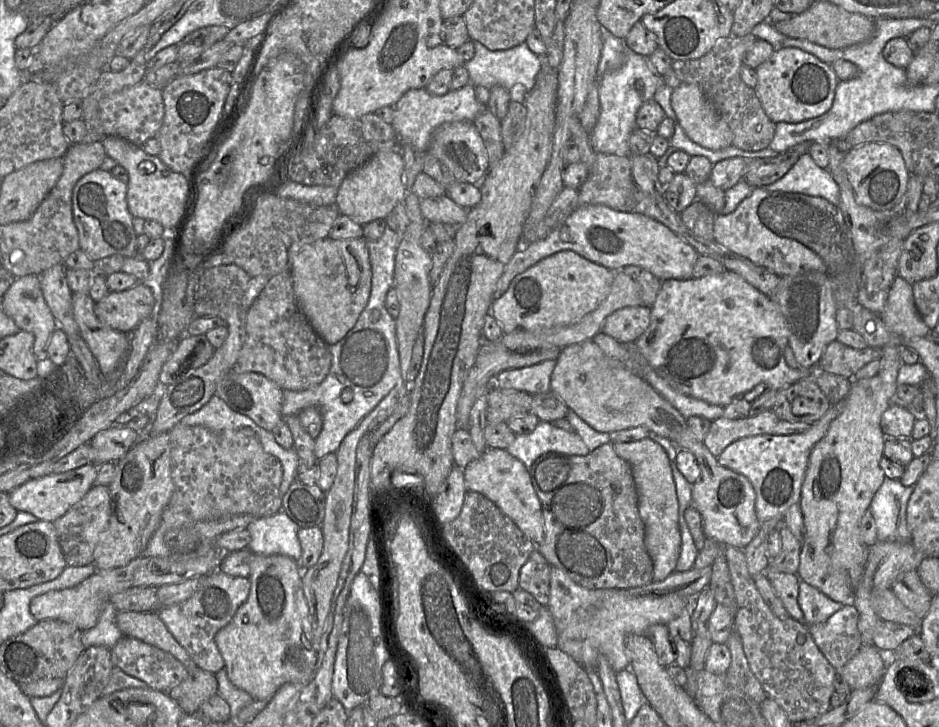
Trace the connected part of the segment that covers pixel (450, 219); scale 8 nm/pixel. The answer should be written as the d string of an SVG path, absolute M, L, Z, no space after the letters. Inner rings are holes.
M447 194L420 201L426 223L442 222L460 227L467 219L468 210L457 205Z

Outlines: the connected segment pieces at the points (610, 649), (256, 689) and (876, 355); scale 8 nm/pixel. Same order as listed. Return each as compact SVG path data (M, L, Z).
M551 566L547 607L555 625L557 648L580 665L593 667L595 671L596 659L603 655L612 669L619 672L629 668L625 653L625 639L628 635L645 635L647 629L654 624L667 625L686 608L690 608L692 615L696 597L677 594L646 595L642 594L642 587L590 590L580 587L561 569Z
M252 554L250 560L250 592L228 625L220 629L215 642L224 660L230 682L247 692L253 700L269 702L287 683L307 683L314 672L317 654L312 645L312 626L308 604L302 588L303 569L285 555Z
M834 340L824 349L818 367L828 373L851 378L860 368L882 357L881 347L855 349Z

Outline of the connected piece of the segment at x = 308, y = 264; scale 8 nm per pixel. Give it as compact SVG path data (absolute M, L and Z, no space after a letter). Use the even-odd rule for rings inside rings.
M363 237L319 239L293 253L290 272L296 303L316 334L327 344L340 341L355 325L367 305L371 290L371 266Z

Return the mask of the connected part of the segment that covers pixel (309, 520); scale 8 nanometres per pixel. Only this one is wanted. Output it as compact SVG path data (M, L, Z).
M295 480L282 497L281 510L294 521L299 528L321 527L325 515L325 493L316 484L305 485Z

